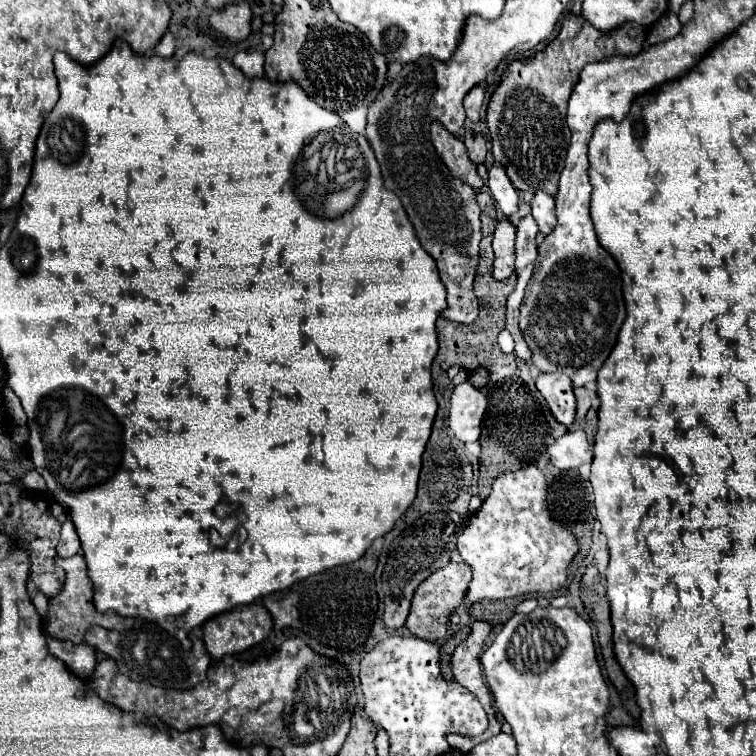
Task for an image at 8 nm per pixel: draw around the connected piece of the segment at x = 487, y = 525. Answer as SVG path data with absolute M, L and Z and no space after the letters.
M530 464L528 468L498 476L482 508L470 514L470 524L460 534L456 548L462 560L472 566L472 582L468 586L468 598L472 602L482 598L546 594L566 582L566 568L576 556L578 544L562 524L550 518L546 496L546 480Z

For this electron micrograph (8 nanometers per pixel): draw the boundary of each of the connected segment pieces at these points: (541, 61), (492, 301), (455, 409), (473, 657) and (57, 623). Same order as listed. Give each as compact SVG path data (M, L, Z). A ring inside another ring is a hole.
M568 14L560 34L536 56L512 62L502 82L490 98L486 122L492 134L494 160L506 170L510 182L520 192L558 192L558 178L564 168L570 130L566 124L566 104L578 82L580 70L590 62L602 62L608 56L636 56L646 42L646 28L624 24L614 32L598 32L580 16Z
M478 192L476 196L478 206L482 208L482 242L480 242L480 268L476 270L476 280L474 280L474 292L478 296L478 304L480 304L480 314L472 324L456 324L456 322L448 322L446 318L438 318L438 342L440 342L440 350L436 354L436 362L442 366L442 370L448 370L450 366L458 364L462 366L466 372L476 372L478 368L486 368L488 376L490 376L490 384L496 384L504 378L516 376L518 374L518 366L516 366L516 356L514 354L504 354L496 342L496 336L500 330L504 330L504 316L506 316L506 298L512 292L514 284L516 284L516 276L510 276L504 282L496 282L492 278L492 232L496 226L496 218L494 218L494 202L492 196L488 192Z
M468 380L452 390L448 424L458 440L476 442L480 438L486 404L486 396Z
M474 622L468 638L460 646L456 646L456 650L452 654L452 674L454 674L454 678L480 700L480 704L484 706L484 710L488 714L488 720L490 720L488 730L474 740L466 740L462 736L448 736L452 746L458 746L460 754L466 754L478 742L484 742L490 736L500 732L500 720L496 718L496 712L494 712L494 706L492 706L492 696L490 696L488 684L482 676L482 666L480 666L480 652L482 652L482 644L484 644L488 634L490 634L490 624L488 622Z
M76 554L72 558L60 558L56 556L54 560L56 566L60 566L64 572L66 572L66 580L64 580L64 586L62 590L48 600L48 614L42 618L42 628L44 628L44 634L56 638L56 640L70 640L70 642L84 642L84 634L88 628L92 626L104 626L106 630L128 630L130 626L130 620L128 618L122 618L114 612L96 612L94 604L92 604L92 580L88 576L88 568L86 568L86 560L82 554Z

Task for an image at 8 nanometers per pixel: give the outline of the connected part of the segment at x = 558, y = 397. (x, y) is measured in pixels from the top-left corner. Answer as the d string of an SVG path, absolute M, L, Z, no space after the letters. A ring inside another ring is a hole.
M554 372L554 374L540 374L536 378L536 388L546 398L552 414L564 426L570 426L576 416L576 398L572 392L572 382L568 376Z

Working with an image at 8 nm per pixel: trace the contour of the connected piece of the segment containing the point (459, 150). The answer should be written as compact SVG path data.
M432 122L430 138L432 138L432 144L434 144L438 156L448 166L452 176L464 180L474 190L480 190L484 186L478 172L474 170L474 164L470 162L470 158L466 154L466 146L462 140L458 140L454 134L450 134L440 122Z

